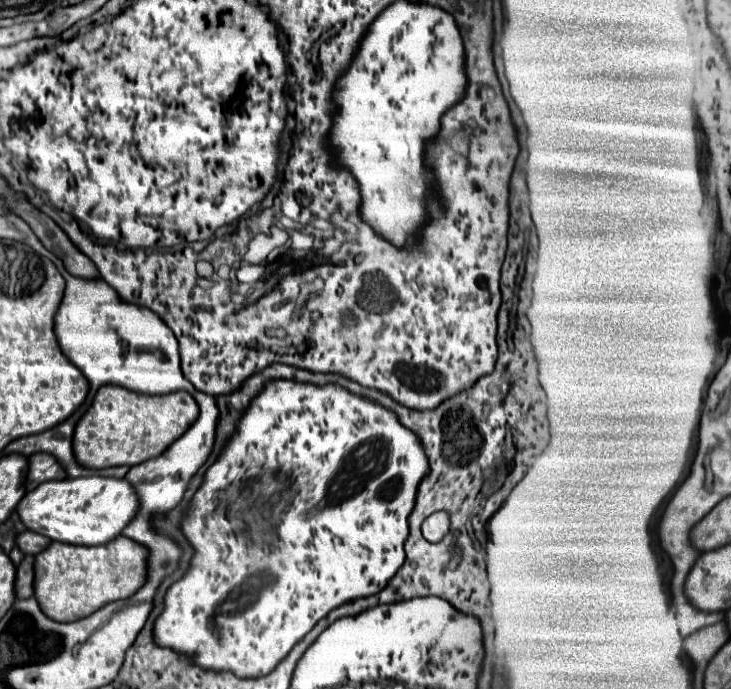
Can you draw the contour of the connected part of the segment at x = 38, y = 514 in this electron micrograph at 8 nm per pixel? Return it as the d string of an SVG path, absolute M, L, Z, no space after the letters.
M87 476L87 478L65 478L51 480L29 492L17 506L23 524L51 540L99 546L117 538L123 528L137 516L141 504L133 486L125 478L109 476Z

